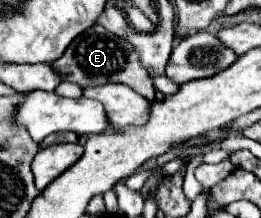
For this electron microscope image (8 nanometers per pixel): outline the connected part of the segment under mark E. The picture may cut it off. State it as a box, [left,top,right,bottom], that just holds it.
[53,24,155,102]

